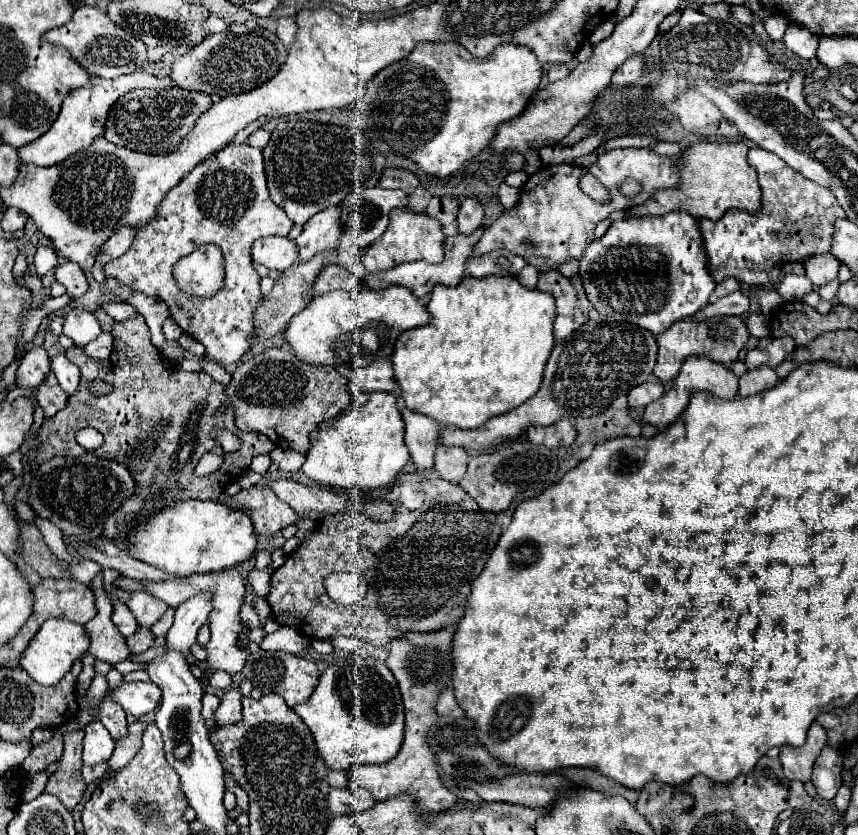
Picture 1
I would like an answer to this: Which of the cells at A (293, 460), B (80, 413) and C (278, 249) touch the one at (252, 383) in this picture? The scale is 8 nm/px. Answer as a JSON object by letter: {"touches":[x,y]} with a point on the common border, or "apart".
{"A":{"touches":[290,449]},"B":{"touches":[249,431]},"C":"apart"}

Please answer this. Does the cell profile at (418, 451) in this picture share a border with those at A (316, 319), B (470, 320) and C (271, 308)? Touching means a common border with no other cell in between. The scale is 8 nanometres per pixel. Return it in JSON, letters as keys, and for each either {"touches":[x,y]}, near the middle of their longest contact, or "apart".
{"A":"apart","B":{"touches":[423,414]},"C":"apart"}

